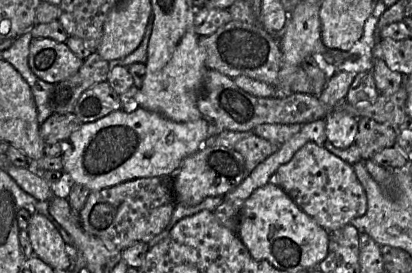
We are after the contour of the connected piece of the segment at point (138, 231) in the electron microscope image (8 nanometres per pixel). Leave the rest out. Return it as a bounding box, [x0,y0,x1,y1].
[78,176,175,249]

